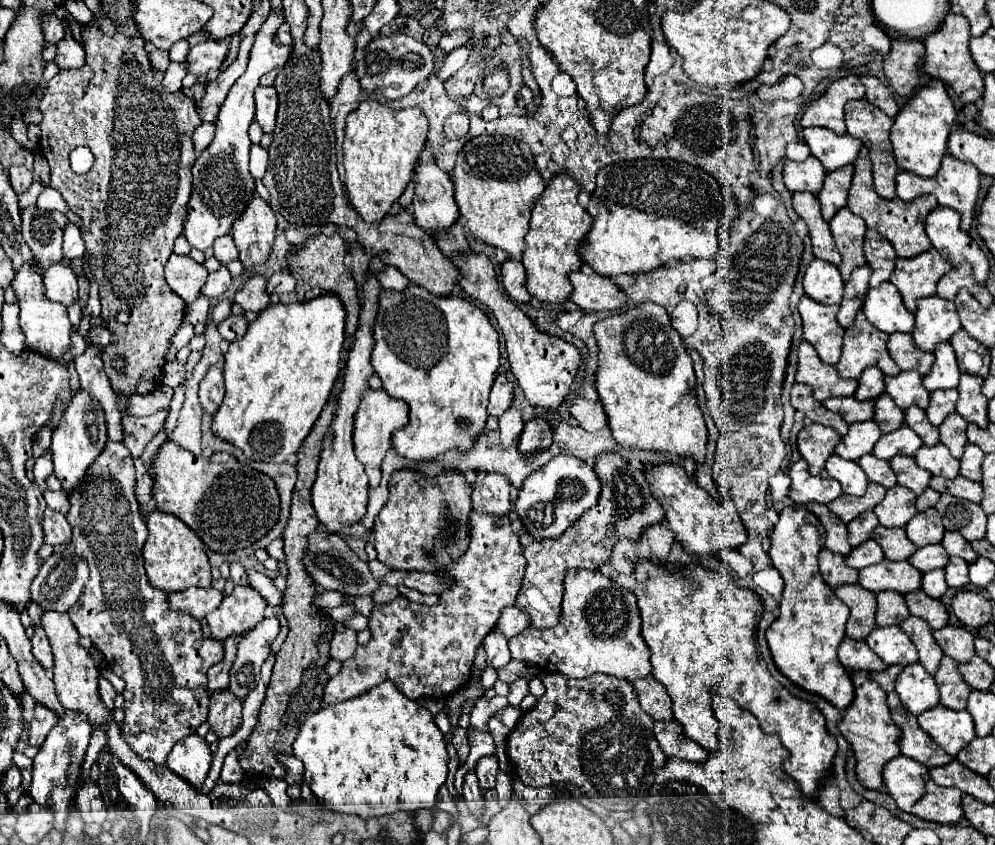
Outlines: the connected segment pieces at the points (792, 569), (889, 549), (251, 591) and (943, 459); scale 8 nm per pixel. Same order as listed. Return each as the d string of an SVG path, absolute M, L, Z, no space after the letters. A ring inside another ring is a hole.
M785 507L771 533L769 557L785 581L779 617L767 629L767 643L777 669L797 687L827 699L839 711L851 705L855 691L849 671L837 661L837 649L845 639L849 607L821 581L817 555L825 547L821 523L803 507Z
M877 525L871 533L871 539L877 541L889 561L905 561L917 549L905 535L905 529L887 529Z
M237 585L223 597L221 605L207 615L211 637L225 641L231 635L243 635L265 619L267 601L251 585Z
M937 443L933 447L923 445L915 451L913 457L915 457L919 467L931 471L933 475L941 475L947 479L953 479L959 475L959 461L941 443Z

